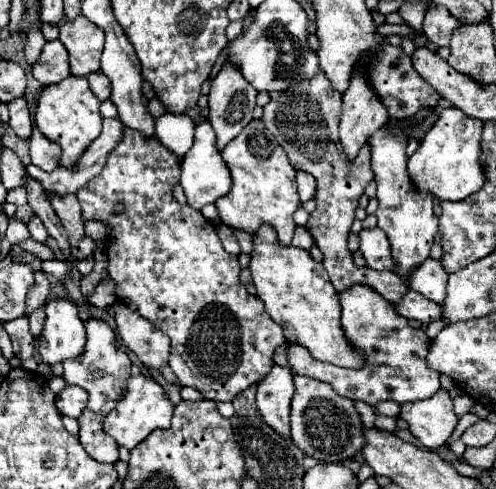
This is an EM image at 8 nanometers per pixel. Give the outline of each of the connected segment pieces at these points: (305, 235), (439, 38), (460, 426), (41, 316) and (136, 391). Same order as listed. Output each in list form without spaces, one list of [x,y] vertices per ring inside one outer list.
[[[296,227],[291,245],[298,248],[310,249],[313,245],[313,239],[304,227]]]
[[[433,2],[427,4],[425,20],[423,20],[423,34],[437,46],[449,46],[453,30],[459,28],[459,22],[445,10],[445,6],[433,6]]]
[[[472,413],[465,414],[458,422],[453,434],[447,441],[447,445],[452,444],[455,440],[459,439],[463,432],[470,427],[471,425],[475,424],[479,418]]]
[[[45,308],[33,310],[33,314],[29,314],[29,322],[31,322],[31,334],[39,336],[43,330],[43,322],[45,322]]]
[[[139,374],[139,376],[129,378],[127,392],[117,402],[113,412],[109,412],[109,416],[105,418],[103,430],[105,430],[105,434],[115,438],[115,442],[119,446],[125,446],[127,450],[133,450],[153,430],[169,428],[171,426],[171,416],[173,416],[173,404],[169,400],[165,388],[161,384],[157,384],[153,378],[149,378],[145,374]]]

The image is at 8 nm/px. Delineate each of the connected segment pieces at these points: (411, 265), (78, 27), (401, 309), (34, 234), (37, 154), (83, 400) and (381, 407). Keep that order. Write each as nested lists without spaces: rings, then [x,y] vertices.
[[[387,128],[377,130],[369,138],[371,154],[373,154],[373,172],[377,182],[377,218],[379,228],[387,234],[391,242],[391,256],[395,262],[395,274],[407,278],[421,262],[429,258],[429,250],[433,238],[437,234],[437,216],[433,214],[433,198],[429,194],[413,190],[413,182],[407,172],[407,138],[403,134],[391,134]]]
[[[79,14],[75,20],[65,20],[59,26],[59,40],[65,44],[73,76],[89,76],[99,70],[103,52],[103,30]]]
[[[411,288],[405,292],[405,296],[401,298],[401,302],[393,304],[393,308],[403,318],[415,318],[415,320],[419,320],[423,324],[439,320],[439,316],[441,316],[441,306],[437,306],[435,302],[427,300],[425,296],[417,294]]]
[[[35,216],[35,218],[31,218],[31,222],[27,224],[27,228],[29,228],[29,234],[31,234],[31,238],[35,240],[35,242],[41,242],[41,244],[45,244],[45,240],[47,240],[47,230],[45,230],[45,226],[43,226],[43,222]]]
[[[33,128],[31,140],[29,140],[29,158],[31,158],[31,164],[39,166],[45,172],[51,172],[59,166],[61,150],[57,144],[53,144],[45,136],[41,136],[41,132],[37,128]]]
[[[65,386],[61,390],[61,394],[57,396],[57,408],[61,414],[71,416],[71,418],[79,418],[81,410],[87,404],[87,394],[85,390],[81,390],[79,386]]]
[[[387,400],[387,402],[379,402],[379,404],[375,404],[373,410],[375,410],[377,416],[391,416],[391,418],[397,418],[399,412],[401,412],[401,406],[399,406],[397,402]]]

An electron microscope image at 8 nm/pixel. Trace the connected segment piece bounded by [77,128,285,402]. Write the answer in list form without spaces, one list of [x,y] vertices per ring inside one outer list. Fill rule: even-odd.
[[[125,128],[123,140],[109,154],[101,174],[91,178],[77,192],[77,198],[83,210],[83,220],[101,220],[107,224],[109,276],[117,282],[117,298],[171,338],[169,366],[179,384],[199,390],[205,400],[233,402],[241,390],[247,390],[251,384],[259,384],[261,378],[265,378],[265,372],[273,366],[275,348],[283,344],[285,338],[281,326],[265,314],[261,298],[249,296],[241,284],[239,260],[223,250],[215,226],[205,220],[201,212],[191,212],[189,208],[183,210],[173,198],[171,188],[179,182],[179,174],[179,160],[157,138],[147,140],[137,130]],[[117,204],[125,206],[123,214],[113,214]],[[203,310],[205,322],[197,322]]]

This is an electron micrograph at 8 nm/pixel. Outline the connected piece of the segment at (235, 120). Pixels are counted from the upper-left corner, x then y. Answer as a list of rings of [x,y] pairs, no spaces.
[[[225,64],[219,72],[219,76],[211,82],[211,90],[207,94],[209,98],[209,122],[215,130],[217,138],[217,150],[223,150],[253,118],[253,108],[255,108],[255,96],[257,90],[239,74],[235,66]]]

